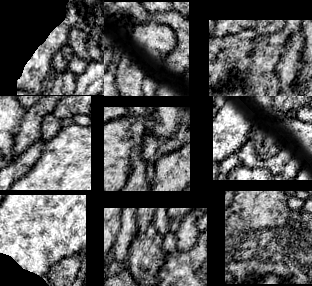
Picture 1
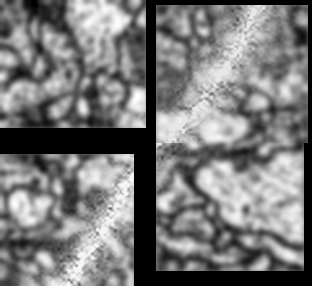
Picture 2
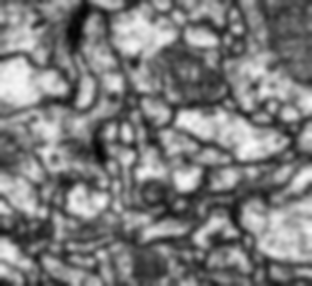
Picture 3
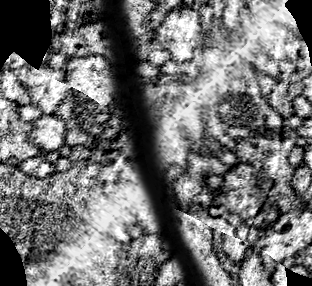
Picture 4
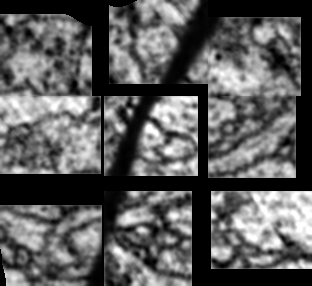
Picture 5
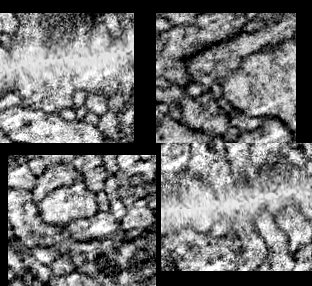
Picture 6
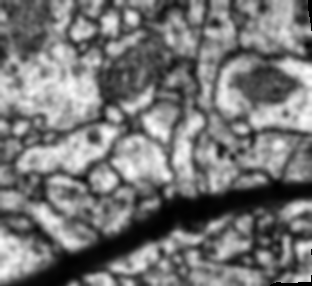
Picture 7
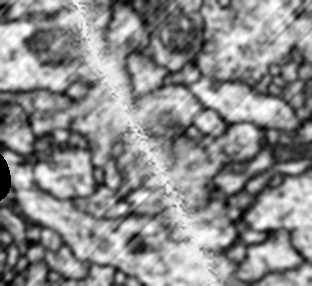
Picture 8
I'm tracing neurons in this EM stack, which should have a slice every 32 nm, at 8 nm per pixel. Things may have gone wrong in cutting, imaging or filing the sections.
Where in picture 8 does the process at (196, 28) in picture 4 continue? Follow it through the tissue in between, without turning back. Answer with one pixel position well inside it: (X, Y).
(66, 174)

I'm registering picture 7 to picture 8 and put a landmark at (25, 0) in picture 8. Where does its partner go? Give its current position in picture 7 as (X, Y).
(290, 34)

